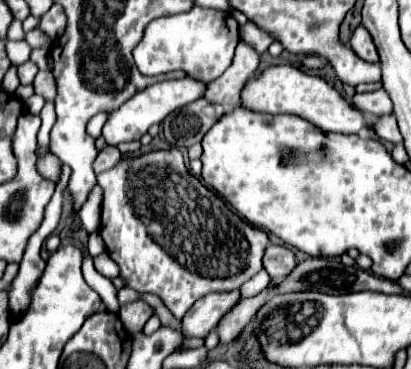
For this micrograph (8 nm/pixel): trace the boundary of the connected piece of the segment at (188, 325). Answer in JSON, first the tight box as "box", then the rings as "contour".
{"box":[182,290,240,338],"contour":[[[238,290],[234,292],[222,292],[222,294],[206,294],[204,298],[196,300],[192,310],[184,314],[182,322],[182,334],[186,338],[206,338],[210,330],[214,330],[224,316],[236,302],[240,300]]]}

